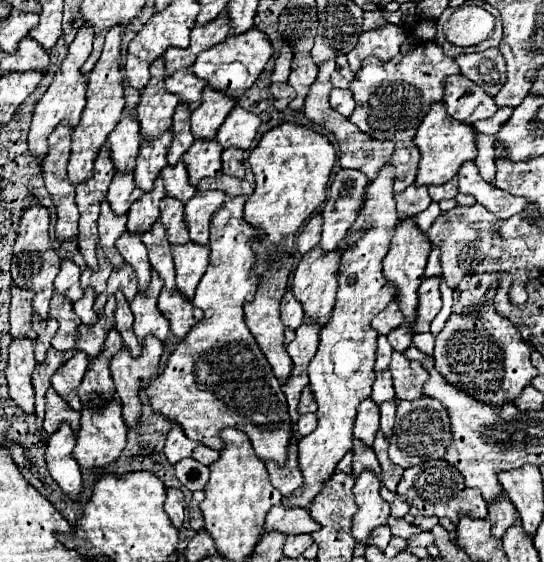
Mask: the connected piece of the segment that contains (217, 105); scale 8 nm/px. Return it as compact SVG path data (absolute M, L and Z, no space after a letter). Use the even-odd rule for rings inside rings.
M206 86L202 92L202 104L190 116L194 138L214 140L218 128L222 126L224 118L234 108L234 104L236 104L236 100Z

